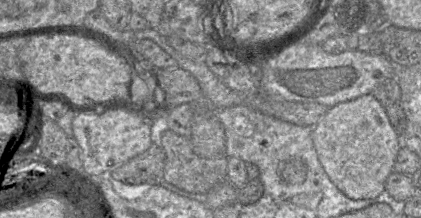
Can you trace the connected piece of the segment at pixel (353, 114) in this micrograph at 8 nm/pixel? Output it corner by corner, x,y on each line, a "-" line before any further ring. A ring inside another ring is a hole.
372,94
362,95
329,108
324,117
313,126
312,140
325,172
344,195
355,200
375,200
385,196
385,182
393,172
397,154
403,144
385,107

